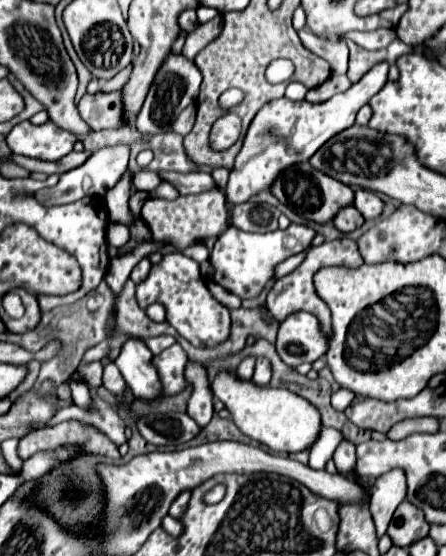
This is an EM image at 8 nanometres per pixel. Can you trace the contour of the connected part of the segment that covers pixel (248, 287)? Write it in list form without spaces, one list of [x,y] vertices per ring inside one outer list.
[[[291,224],[287,230],[275,230],[267,234],[249,234],[249,232],[241,232],[231,226],[219,236],[219,240],[215,242],[213,254],[211,254],[211,264],[215,266],[213,282],[233,292],[241,300],[255,298],[263,290],[263,286],[273,280],[275,264],[309,248],[315,234],[317,232],[313,228],[301,226],[301,224]]]

